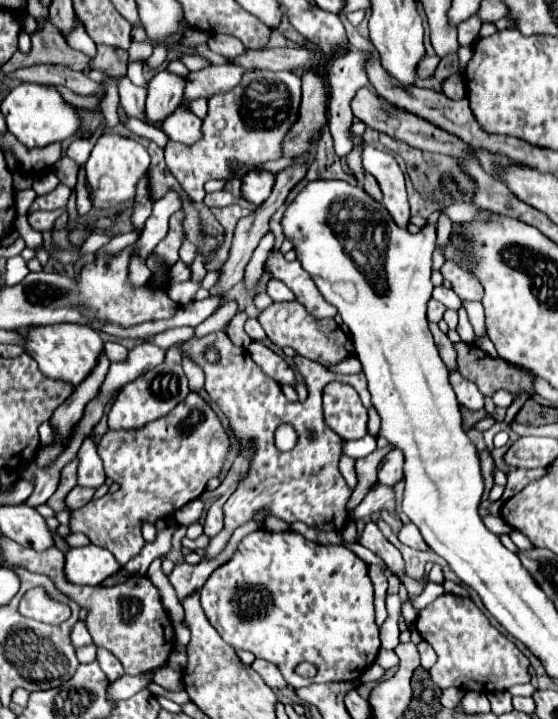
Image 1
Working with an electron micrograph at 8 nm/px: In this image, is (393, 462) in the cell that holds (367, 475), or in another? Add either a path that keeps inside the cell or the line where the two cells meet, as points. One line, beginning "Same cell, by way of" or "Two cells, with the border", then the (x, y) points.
Two cells, with the border (376, 483), (378, 468), (383, 462), (383, 458), (391, 450), (394, 450), (395, 447)

